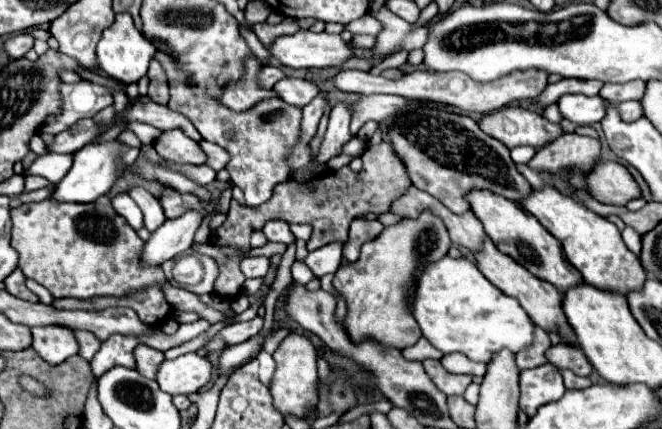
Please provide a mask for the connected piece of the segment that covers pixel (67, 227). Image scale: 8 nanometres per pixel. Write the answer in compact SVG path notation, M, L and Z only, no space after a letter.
M101 197L95 203L55 203L45 199L41 203L11 209L11 221L11 245L19 253L17 267L25 277L47 287L57 299L91 299L95 295L123 297L151 283L161 283L167 301L171 301L177 311L195 311L211 325L229 325L235 321L233 317L225 317L213 307L203 305L195 293L171 285L165 279L163 269L139 269L139 265L135 265L135 257L139 257L143 241L125 221L125 217L113 209L109 197Z

